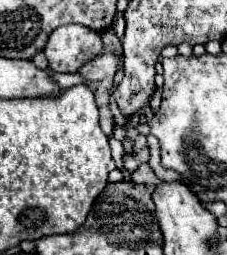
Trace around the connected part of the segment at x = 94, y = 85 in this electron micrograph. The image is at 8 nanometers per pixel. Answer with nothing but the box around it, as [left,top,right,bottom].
[78,49,118,137]

